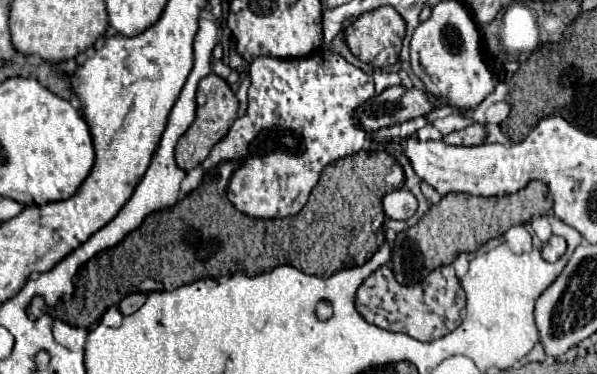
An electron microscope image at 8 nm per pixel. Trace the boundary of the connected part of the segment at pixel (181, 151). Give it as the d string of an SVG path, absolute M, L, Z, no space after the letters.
M208 74L206 78L202 78L198 84L198 92L196 92L196 120L184 132L184 136L178 140L178 146L176 146L178 168L192 170L200 166L210 154L210 150L226 136L228 128L236 120L236 110L238 110L238 100L222 78L218 78L216 74Z

